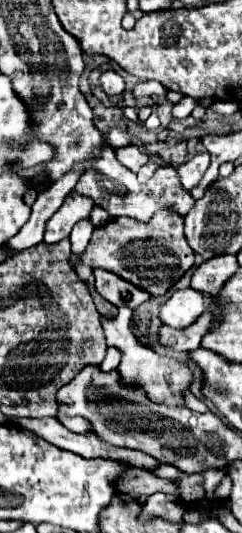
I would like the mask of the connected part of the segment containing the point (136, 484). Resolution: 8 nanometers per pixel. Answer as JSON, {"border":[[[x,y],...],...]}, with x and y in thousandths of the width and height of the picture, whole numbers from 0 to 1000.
{"border":[[[533,876],[525,887],[508,887],[508,895],[475,902],[475,917],[492,925],[533,925],[566,932],[616,932],[649,921],[674,921],[690,929],[740,929],[740,921],[723,917],[723,902],[674,902],[665,895],[640,895],[616,884],[583,884],[550,876]]]}

